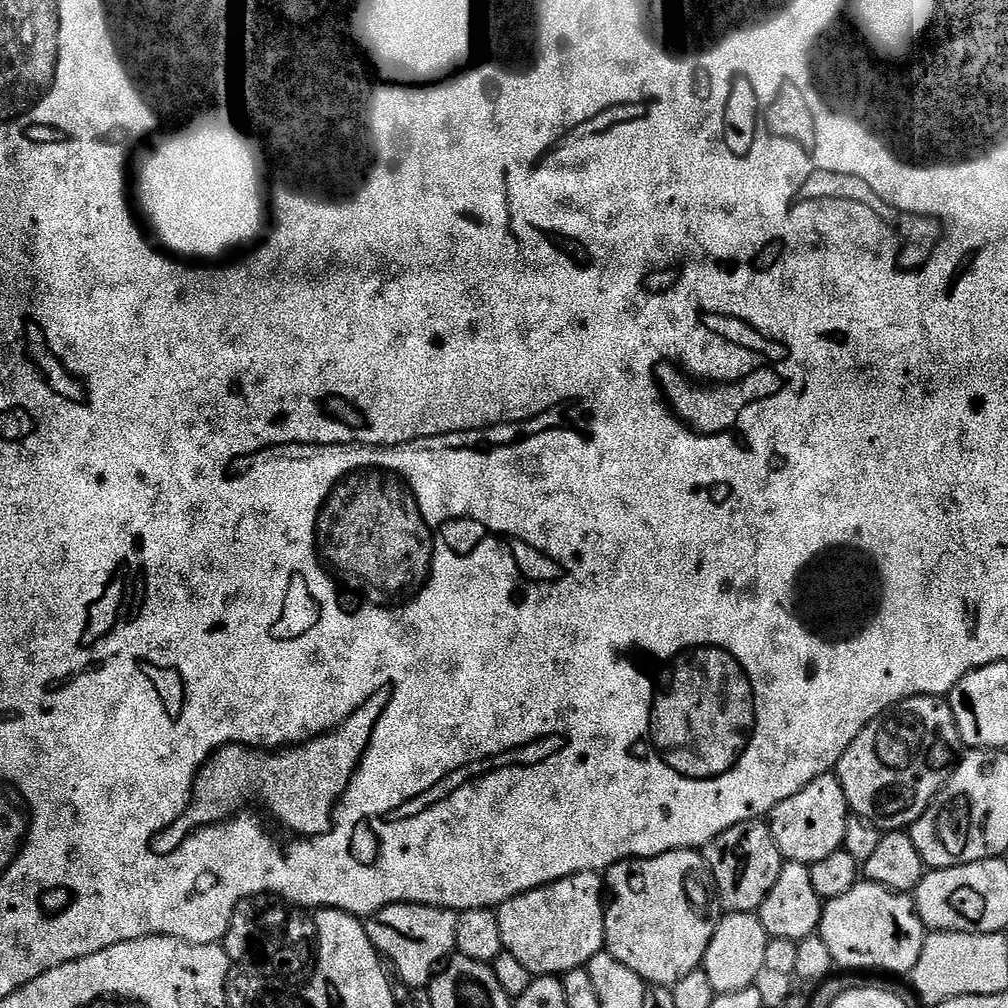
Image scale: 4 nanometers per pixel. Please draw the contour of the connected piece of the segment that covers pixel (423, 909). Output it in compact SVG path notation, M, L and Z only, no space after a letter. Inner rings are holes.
M391 904L386 906L382 910L378 910L375 914L364 920L364 929L366 934L370 938L370 942L375 946L377 952L381 957L390 958L390 961L394 962L397 967L398 979L408 984L409 989L414 988L427 988L432 982L434 973L456 952L456 939L458 938L458 915L451 908L435 908L429 904Z

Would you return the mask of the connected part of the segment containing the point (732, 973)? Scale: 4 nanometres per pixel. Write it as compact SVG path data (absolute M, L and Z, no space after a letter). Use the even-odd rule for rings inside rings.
M728 912L725 917L724 921L716 924L714 938L710 938L710 946L706 950L702 965L718 994L737 992L757 983L756 979L764 972L766 946L770 939L759 915L750 912Z

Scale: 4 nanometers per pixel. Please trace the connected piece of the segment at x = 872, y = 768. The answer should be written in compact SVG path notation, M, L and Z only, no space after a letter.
M911 696L867 724L836 763L834 774L839 778L848 807L855 815L878 826L881 833L908 830L921 823L924 811L933 807L936 797L948 784L961 755L960 748L962 741L947 699L942 696Z

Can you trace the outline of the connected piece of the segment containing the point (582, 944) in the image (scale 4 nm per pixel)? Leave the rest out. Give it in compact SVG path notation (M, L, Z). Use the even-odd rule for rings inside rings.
M579 872L573 876L567 876L561 880L555 880L552 884L547 884L541 888L535 888L529 892L523 892L521 896L515 896L499 905L495 909L498 918L498 930L502 930L502 942L504 943L504 951L514 954L514 958L518 958L518 962L522 962L522 966L526 966L526 970L530 970L533 977L538 976L554 976L582 968L588 965L590 958L594 958L599 952L605 951L604 946L604 914L606 911L606 880L601 873L598 872Z

